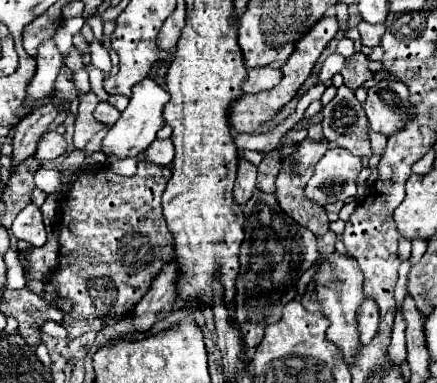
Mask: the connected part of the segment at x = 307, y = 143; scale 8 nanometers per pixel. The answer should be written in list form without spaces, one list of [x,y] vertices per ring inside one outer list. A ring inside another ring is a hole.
[[[303,139],[301,143],[297,143],[297,153],[291,153],[289,157],[285,157],[281,161],[281,171],[277,175],[277,189],[275,189],[275,195],[277,195],[277,201],[281,205],[281,209],[293,217],[301,227],[307,227],[317,239],[321,239],[327,231],[329,231],[329,219],[327,219],[327,213],[321,205],[309,201],[305,197],[305,185],[307,181],[311,179],[313,175],[313,167],[315,163],[323,157],[323,153],[329,149],[329,141],[323,139],[323,141],[315,141],[315,139]],[[297,155],[297,157],[295,157]]]

